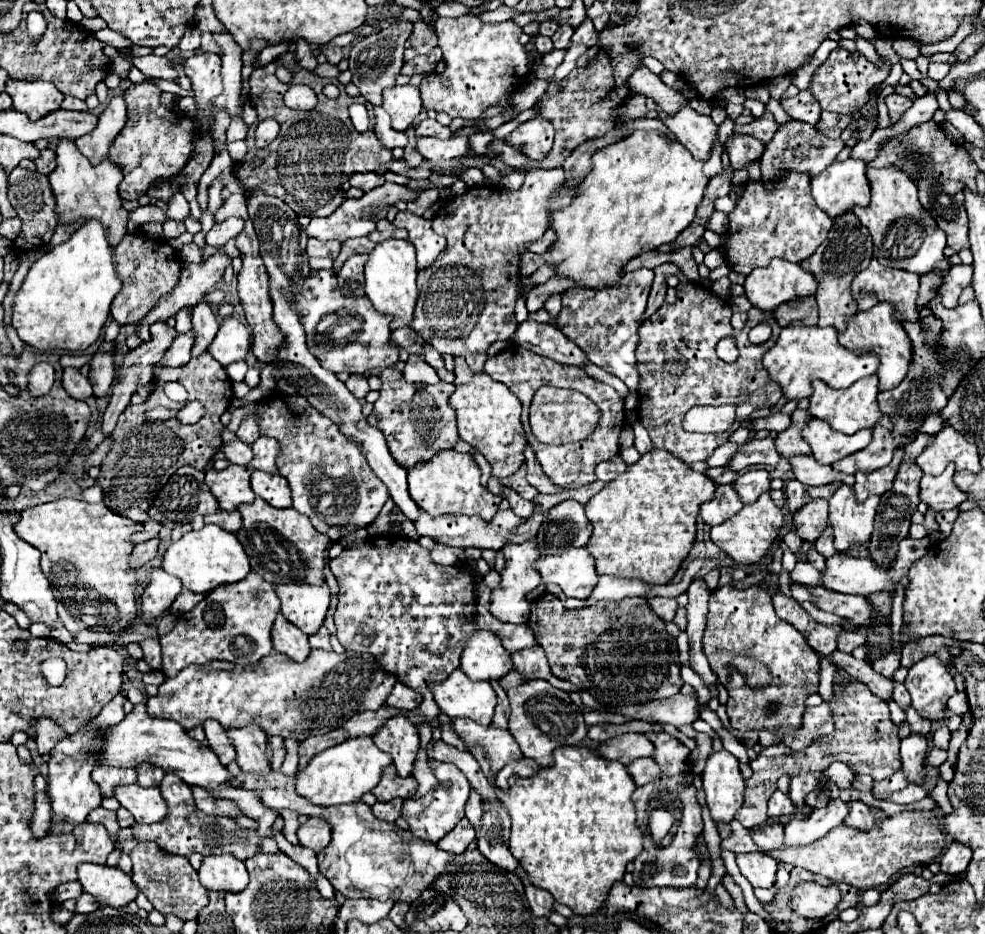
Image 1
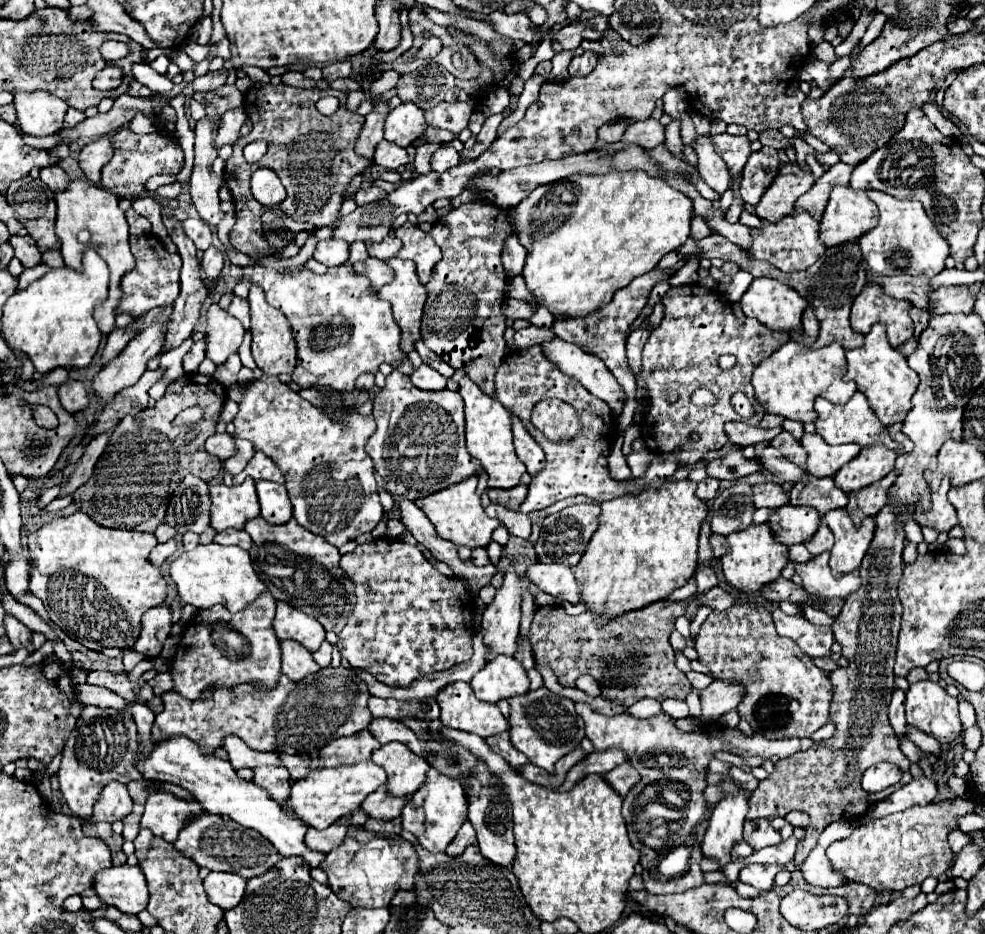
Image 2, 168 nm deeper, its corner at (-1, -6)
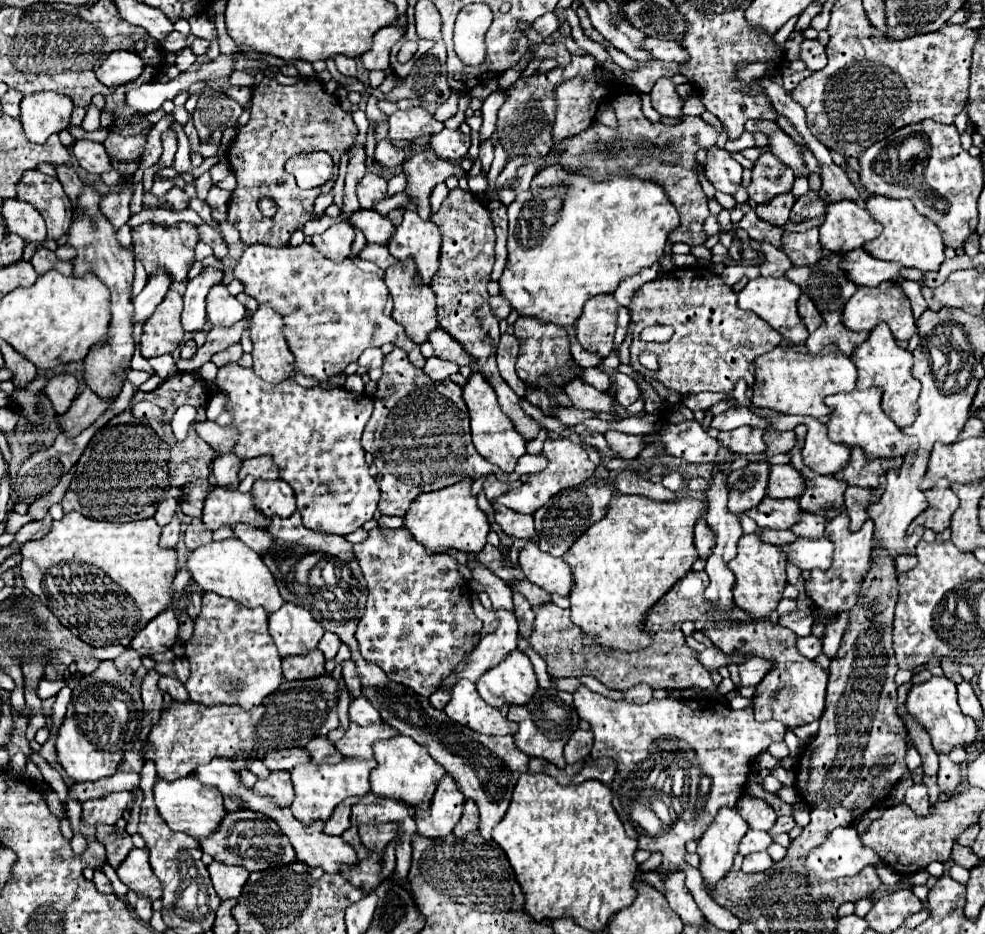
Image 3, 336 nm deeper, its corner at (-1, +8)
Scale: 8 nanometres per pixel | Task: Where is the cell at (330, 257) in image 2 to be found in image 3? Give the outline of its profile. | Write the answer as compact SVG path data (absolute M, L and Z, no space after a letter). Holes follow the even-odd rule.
M336 223L328 227L324 233L312 237L312 245L324 253L324 257L330 257L332 261L346 259L350 255L354 241L354 229L348 223Z

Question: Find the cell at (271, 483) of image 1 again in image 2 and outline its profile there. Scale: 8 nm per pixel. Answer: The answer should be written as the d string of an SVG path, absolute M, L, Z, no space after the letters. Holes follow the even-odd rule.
M258 481L256 491L262 507L262 517L270 525L284 525L292 519L292 503L284 485L272 481Z

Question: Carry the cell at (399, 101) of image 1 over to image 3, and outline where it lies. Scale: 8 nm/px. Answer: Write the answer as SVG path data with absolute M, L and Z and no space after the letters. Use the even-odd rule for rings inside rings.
M410 107L406 111L398 109L388 117L388 139L416 139L424 133L438 133L444 129L440 121L436 121L430 113L426 113L422 107Z

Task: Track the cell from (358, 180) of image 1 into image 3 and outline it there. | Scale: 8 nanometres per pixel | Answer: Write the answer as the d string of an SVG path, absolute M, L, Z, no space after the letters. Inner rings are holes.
M366 173L362 177L362 181L358 183L358 187L356 187L356 193L358 193L360 207L362 209L372 209L376 199L386 197L386 179L380 177L380 175Z

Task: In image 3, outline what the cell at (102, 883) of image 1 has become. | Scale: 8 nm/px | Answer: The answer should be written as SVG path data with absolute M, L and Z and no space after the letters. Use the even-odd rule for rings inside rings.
M132 849L128 857L120 863L116 869L120 881L134 893L148 897L150 901L160 899L162 885L152 873L152 867L148 863L148 849Z

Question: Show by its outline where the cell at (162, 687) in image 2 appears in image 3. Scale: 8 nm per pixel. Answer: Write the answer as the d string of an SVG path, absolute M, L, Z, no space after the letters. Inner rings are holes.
M162 675L162 677L158 679L158 687L160 687L162 691L170 693L170 697L172 697L172 699L176 697L176 701L188 701L188 693L186 693L186 689L184 689L182 681L180 681L180 679L176 679L176 677Z

